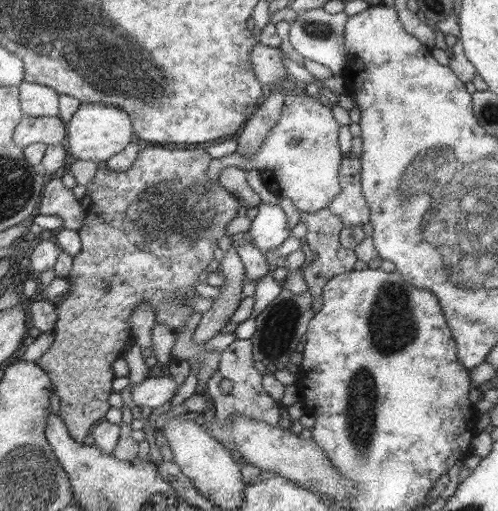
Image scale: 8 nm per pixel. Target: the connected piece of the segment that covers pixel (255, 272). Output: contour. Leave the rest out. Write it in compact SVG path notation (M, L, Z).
M249 231L247 233L233 234L232 246L240 256L246 270L246 282L256 282L269 272L270 264L265 254L256 247Z

